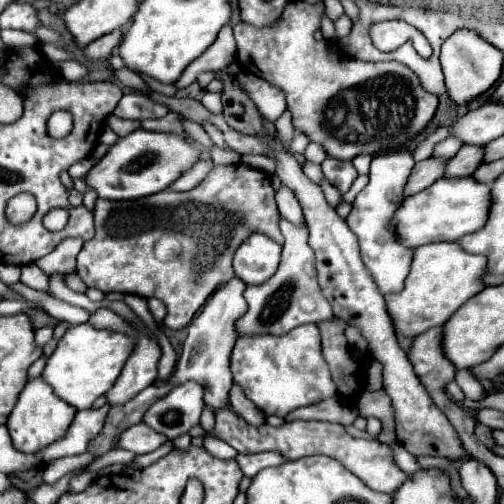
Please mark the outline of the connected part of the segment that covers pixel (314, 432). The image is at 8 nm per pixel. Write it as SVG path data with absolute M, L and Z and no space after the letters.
M227 402L225 406L221 406L215 412L213 434L223 438L227 444L231 444L241 454L273 450L273 452L279 452L281 456L285 456L285 460L297 460L297 458L311 456L311 454L325 454L325 456L335 458L341 464L345 464L345 468L349 472L353 472L357 478L361 478L367 486L371 486L377 492L393 494L393 490L397 490L397 486L401 486L401 482L405 482L405 478L407 478L407 474L395 466L389 446L385 446L381 442L353 438L345 430L343 424L335 424L335 422L293 420L293 422L285 422L281 426L269 426L269 424L253 426L253 424L245 422L241 416L237 416L233 412L231 404Z

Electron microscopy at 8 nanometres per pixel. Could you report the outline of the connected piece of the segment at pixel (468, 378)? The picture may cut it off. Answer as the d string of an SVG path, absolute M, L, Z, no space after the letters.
M459 370L457 376L455 376L455 380L457 380L459 388L465 392L465 398L475 400L475 402L485 400L485 396L487 396L485 388L483 388L483 386L481 386L481 384L479 384L467 370Z

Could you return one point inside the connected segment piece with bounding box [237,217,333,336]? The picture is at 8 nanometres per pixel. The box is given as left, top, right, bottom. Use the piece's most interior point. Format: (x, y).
(291, 297)

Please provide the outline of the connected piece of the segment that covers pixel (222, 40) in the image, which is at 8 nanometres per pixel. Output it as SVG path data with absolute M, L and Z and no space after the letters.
M223 26L217 34L217 40L197 60L193 60L185 68L185 72L179 76L179 80L175 82L177 88L185 88L191 82L195 82L201 72L227 68L235 60L235 56L237 56L237 48L235 48L235 38L231 32L231 26Z

